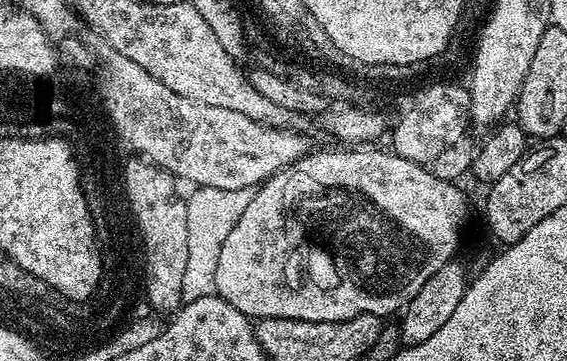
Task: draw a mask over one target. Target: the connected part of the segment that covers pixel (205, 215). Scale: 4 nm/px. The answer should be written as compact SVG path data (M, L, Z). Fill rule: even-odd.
M197 186L190 198L185 198L188 211L188 249L186 255L188 263L184 267L184 279L182 280L183 302L195 301L201 297L209 297L214 293L214 280L218 274L220 261L220 247L228 239L232 227L236 227L236 219L244 215L244 207L255 194L254 189L237 189L236 191L224 191L220 187Z

